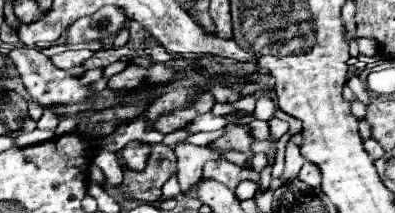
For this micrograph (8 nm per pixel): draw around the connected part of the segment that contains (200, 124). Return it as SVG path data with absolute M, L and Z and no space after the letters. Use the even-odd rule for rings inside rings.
M204 113L204 115L198 115L190 125L188 125L188 131L190 133L198 133L198 131L218 131L222 127L226 127L226 119L224 117L216 117L212 113Z

